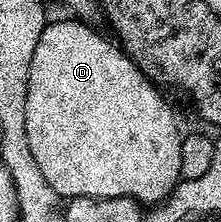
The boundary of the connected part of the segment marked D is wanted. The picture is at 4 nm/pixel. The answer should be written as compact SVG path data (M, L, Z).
M68 16L65 22L52 22L44 31L35 35L32 44L32 59L30 60L30 76L28 77L28 87L26 88L26 144L30 148L30 156L34 156L34 164L38 164L38 172L42 172L42 176L46 176L46 184L50 184L50 188L54 188L54 192L59 194L61 199L71 200L74 198L132 198L135 202L141 204L163 204L163 202L173 197L176 185L182 181L180 177L180 169L182 168L182 144L180 139L182 137L182 129L176 123L176 114L172 111L172 106L166 99L160 95L161 87L157 85L153 79L146 77L140 70L139 66L124 53L123 49L111 37L103 38L98 31L92 30L93 28L89 23L83 20L77 20L75 17Z

